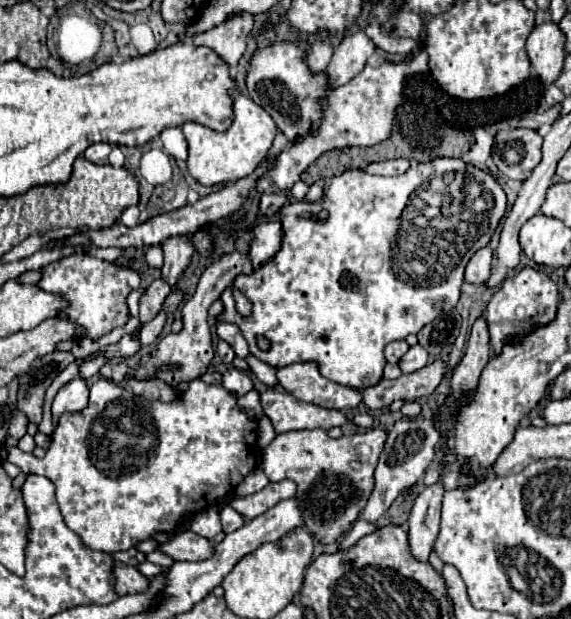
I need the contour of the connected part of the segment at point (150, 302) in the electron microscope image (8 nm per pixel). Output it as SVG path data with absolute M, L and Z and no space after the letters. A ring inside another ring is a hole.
M162 279L154 280L150 285L149 289L143 293L143 297L141 297L141 305L139 305L139 327L135 329L135 333L133 333L133 337L139 337L139 331L141 331L141 327L147 323L147 321L151 321L159 311L161 311L161 299L163 299L163 295L167 297L169 295L169 291L171 291L171 287L168 284L164 284Z

